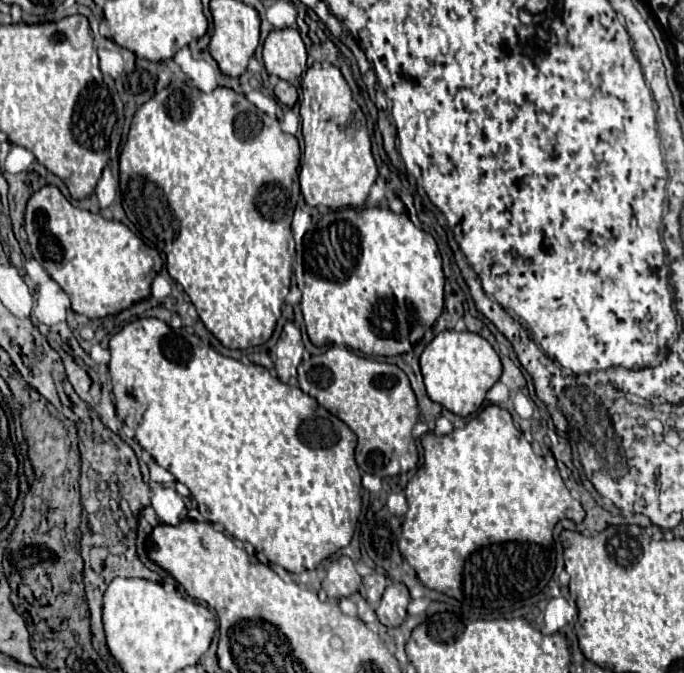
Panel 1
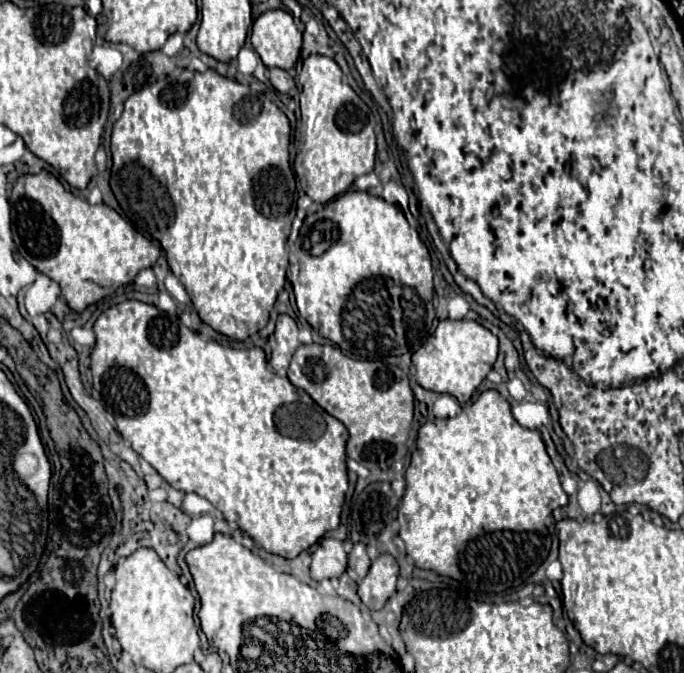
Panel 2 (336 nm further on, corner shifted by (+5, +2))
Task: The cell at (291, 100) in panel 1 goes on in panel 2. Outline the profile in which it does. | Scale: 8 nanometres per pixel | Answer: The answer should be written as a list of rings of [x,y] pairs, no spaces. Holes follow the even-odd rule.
[[[270,69],[270,83],[280,91],[280,93],[288,93],[290,89],[294,89],[294,79],[288,71],[284,69]]]

